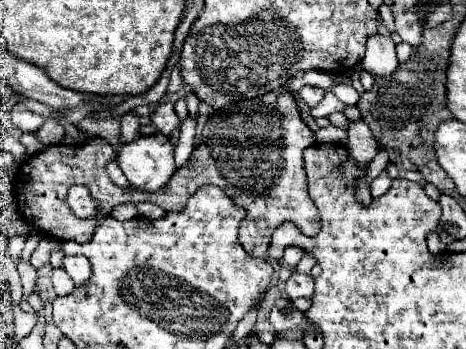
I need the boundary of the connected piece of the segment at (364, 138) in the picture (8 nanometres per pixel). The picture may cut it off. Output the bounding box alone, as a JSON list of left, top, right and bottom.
[347,121,377,167]

